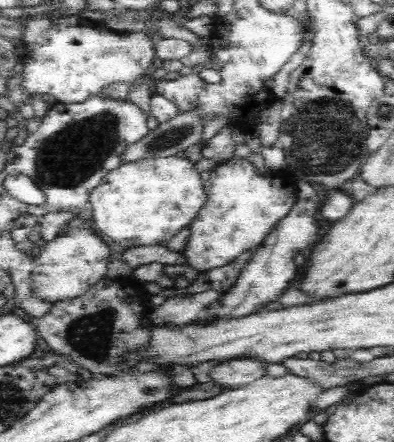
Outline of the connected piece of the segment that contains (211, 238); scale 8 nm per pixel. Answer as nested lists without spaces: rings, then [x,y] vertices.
[[[233,156],[226,162],[217,163],[217,167],[204,177],[205,205],[201,207],[196,219],[190,225],[189,237],[185,239],[185,249],[181,251],[186,259],[189,259],[188,266],[195,272],[205,273],[207,270],[228,265],[241,253],[259,247],[275,223],[287,217],[287,213],[295,206],[298,201],[298,183],[297,175],[286,168],[272,171],[265,167],[263,172],[245,157]]]

